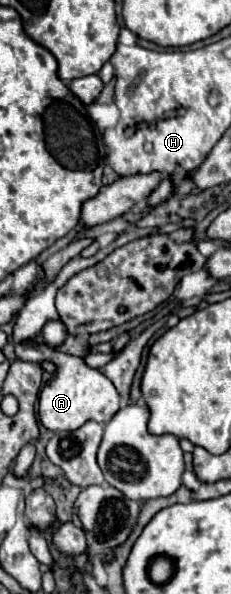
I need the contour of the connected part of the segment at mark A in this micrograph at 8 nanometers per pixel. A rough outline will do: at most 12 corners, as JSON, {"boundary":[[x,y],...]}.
{"boundary":[[37,344],[55,374],[39,394],[47,430],[109,422],[119,392],[83,358]]}

